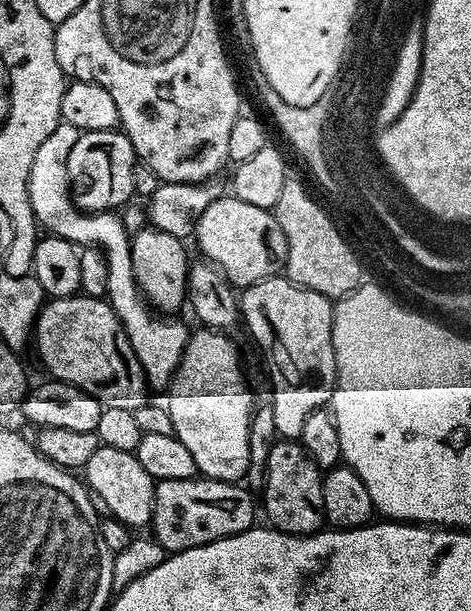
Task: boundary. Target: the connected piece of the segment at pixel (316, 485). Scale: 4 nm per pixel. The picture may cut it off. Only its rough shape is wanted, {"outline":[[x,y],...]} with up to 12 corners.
{"outline":[[295,440],[269,452],[261,510],[286,534],[324,529],[323,474]]}

